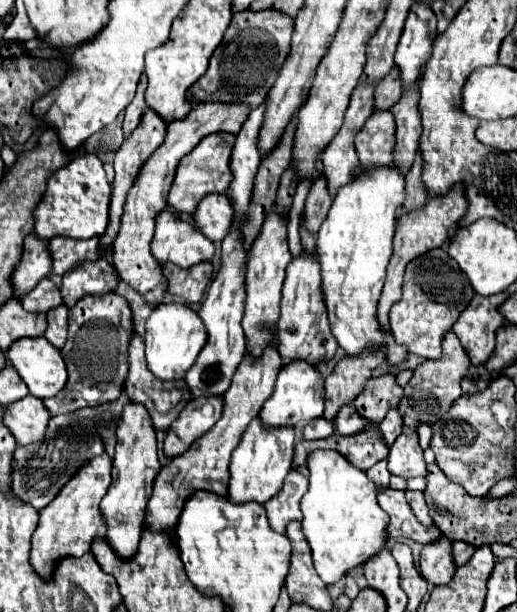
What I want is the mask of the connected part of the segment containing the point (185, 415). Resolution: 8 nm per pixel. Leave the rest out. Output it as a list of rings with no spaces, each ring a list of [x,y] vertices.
[[[200,397],[190,401],[180,417],[170,425],[164,439],[164,455],[178,457],[190,449],[190,445],[202,437],[222,415],[222,397]]]

